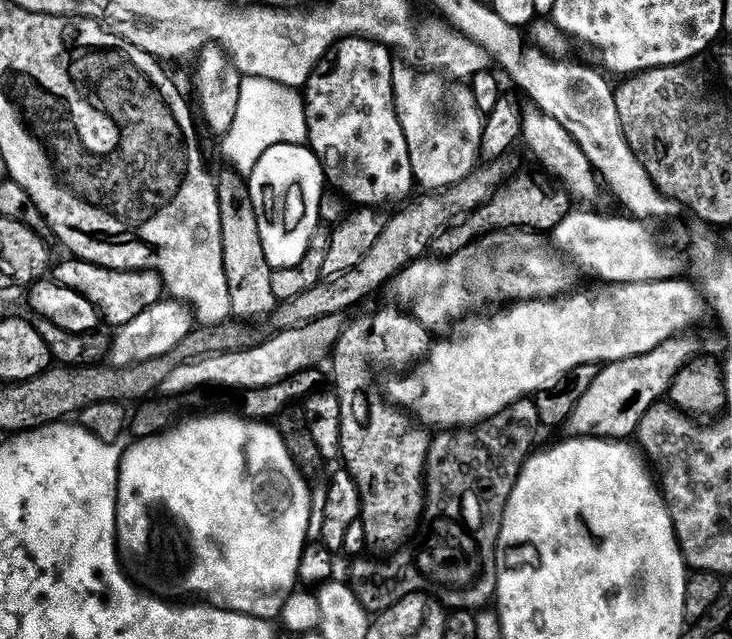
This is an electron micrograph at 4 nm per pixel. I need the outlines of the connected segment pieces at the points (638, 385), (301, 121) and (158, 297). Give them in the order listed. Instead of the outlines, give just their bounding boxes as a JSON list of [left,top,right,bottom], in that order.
[[566,335,700,441],[221,77,308,177],[55,259,162,325]]

